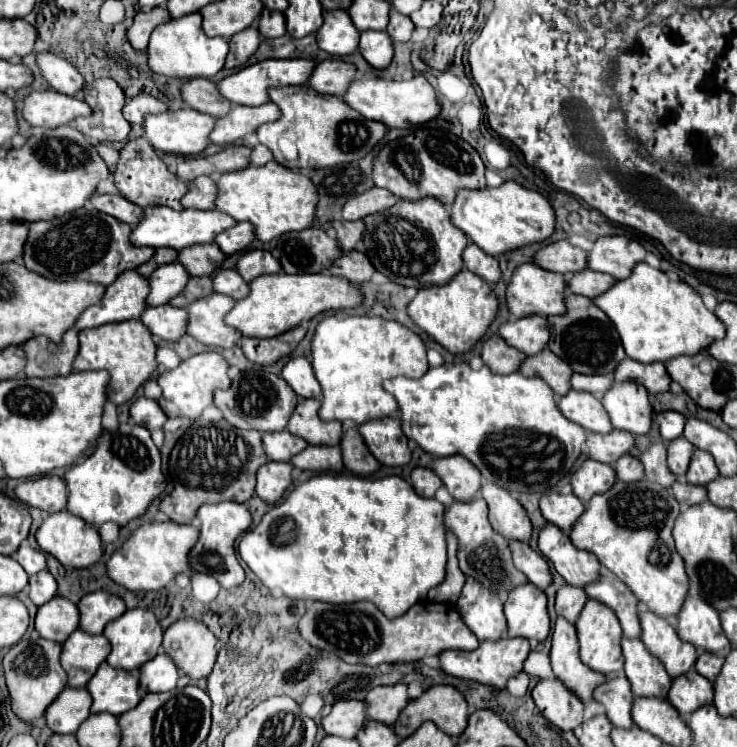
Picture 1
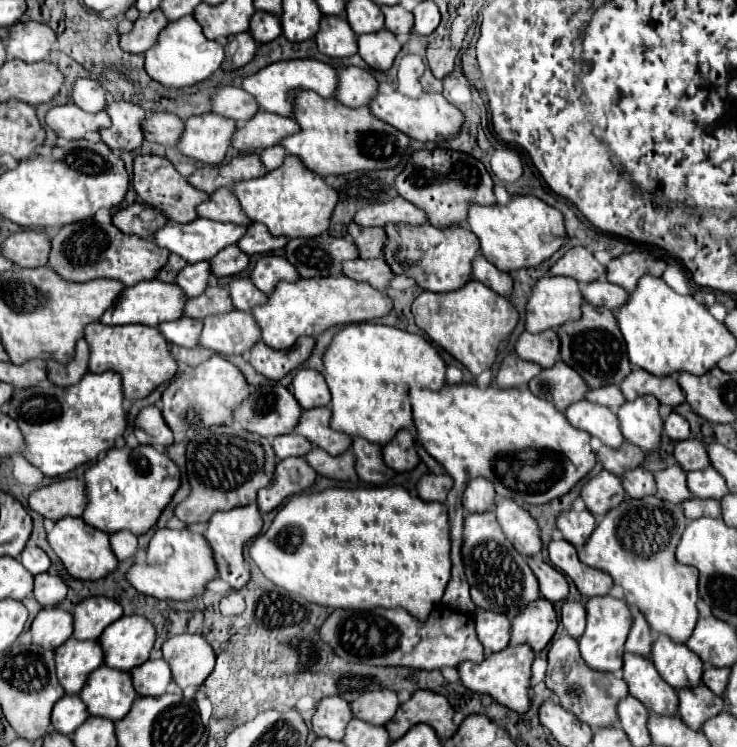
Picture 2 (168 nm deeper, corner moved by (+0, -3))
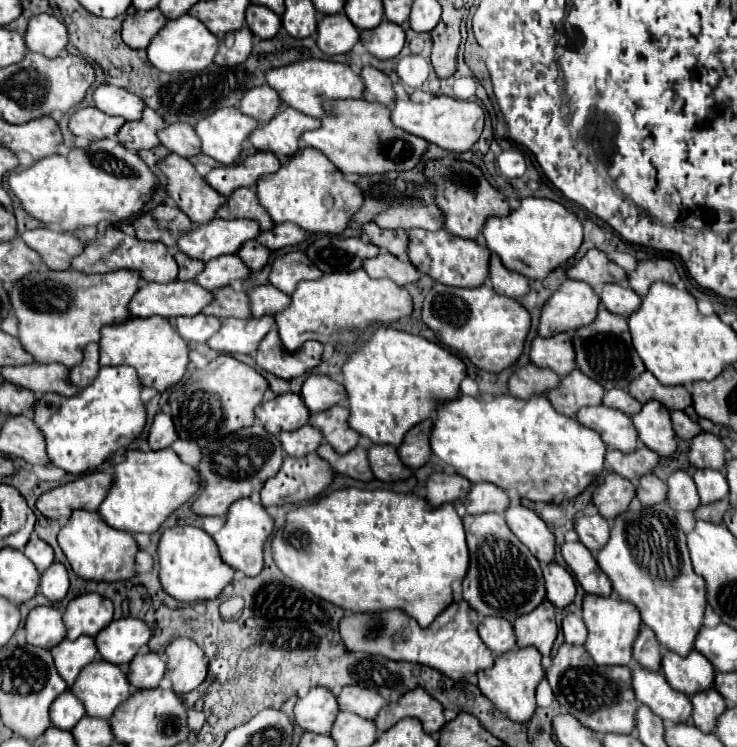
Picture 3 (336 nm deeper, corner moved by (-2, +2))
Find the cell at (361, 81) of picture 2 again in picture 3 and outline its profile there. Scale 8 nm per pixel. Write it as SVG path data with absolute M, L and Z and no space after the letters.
M364 66L360 70L360 78L364 82L364 100L366 102L380 102L380 104L392 106L394 90L392 90L390 78L384 72L380 72L372 66Z

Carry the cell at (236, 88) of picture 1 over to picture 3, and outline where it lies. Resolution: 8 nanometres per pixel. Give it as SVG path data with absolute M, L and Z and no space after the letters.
M300 60L280 68L272 68L266 72L266 84L274 88L282 100L282 104L296 108L298 112L320 118L324 100L344 100L344 98L362 98L362 80L348 64L330 62L330 60Z

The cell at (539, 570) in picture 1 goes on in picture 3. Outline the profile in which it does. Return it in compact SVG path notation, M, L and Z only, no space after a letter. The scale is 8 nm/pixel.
M550 562L544 566L544 582L546 582L546 598L552 600L552 604L562 610L566 608L576 594L576 582L574 578L556 562Z

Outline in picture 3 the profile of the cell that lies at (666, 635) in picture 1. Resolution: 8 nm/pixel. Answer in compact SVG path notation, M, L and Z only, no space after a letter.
M666 650L662 656L662 672L668 684L686 696L708 690L714 682L714 666L696 650L690 650L688 656Z

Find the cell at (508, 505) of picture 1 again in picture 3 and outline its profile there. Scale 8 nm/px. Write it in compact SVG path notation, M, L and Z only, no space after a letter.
M508 506L504 512L508 528L520 538L520 542L542 562L548 564L554 560L554 534L544 524L544 520L528 506Z

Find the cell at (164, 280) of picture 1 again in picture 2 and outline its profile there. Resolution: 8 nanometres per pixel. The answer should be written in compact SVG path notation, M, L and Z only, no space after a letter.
M200 261L200 263L192 263L186 265L180 275L176 277L176 283L182 285L184 293L188 297L198 297L198 293L204 293L204 289L210 285L212 279L212 271L210 271L210 263L208 261Z

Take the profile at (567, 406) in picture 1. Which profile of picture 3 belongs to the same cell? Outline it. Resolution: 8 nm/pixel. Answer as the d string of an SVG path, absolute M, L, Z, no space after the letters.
M584 406L576 412L582 426L596 430L608 446L620 452L632 452L638 448L638 436L632 428L630 416L608 406Z

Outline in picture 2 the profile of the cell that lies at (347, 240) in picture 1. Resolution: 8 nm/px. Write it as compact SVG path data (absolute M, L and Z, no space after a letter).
M356 223L348 225L348 233L360 249L362 259L382 257L382 245L386 243L386 231L380 227L360 227Z

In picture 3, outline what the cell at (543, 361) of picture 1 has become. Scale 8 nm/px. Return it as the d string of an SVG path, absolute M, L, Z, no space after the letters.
M574 368L570 374L560 378L556 388L546 392L546 398L560 414L574 416L576 408L602 404L602 394L604 388L596 384L596 380L584 376L578 368Z

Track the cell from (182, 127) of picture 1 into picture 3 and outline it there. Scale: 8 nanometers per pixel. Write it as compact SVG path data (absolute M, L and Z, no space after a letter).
M220 108L204 116L196 126L202 152L220 164L234 164L242 152L242 142L258 126L256 120L244 116L238 108Z

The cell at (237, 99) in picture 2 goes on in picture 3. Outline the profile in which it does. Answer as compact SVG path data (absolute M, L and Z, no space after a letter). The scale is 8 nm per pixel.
M266 84L248 90L240 100L240 112L252 116L260 124L266 124L274 116L274 112L278 112L280 106L280 98Z

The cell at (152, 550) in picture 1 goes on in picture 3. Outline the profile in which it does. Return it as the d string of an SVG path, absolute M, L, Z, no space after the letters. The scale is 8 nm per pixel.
M174 526L166 528L158 542L158 562L160 562L160 584L166 594L180 602L214 600L232 580L234 568L222 562L220 552L212 536L202 528L194 526Z

